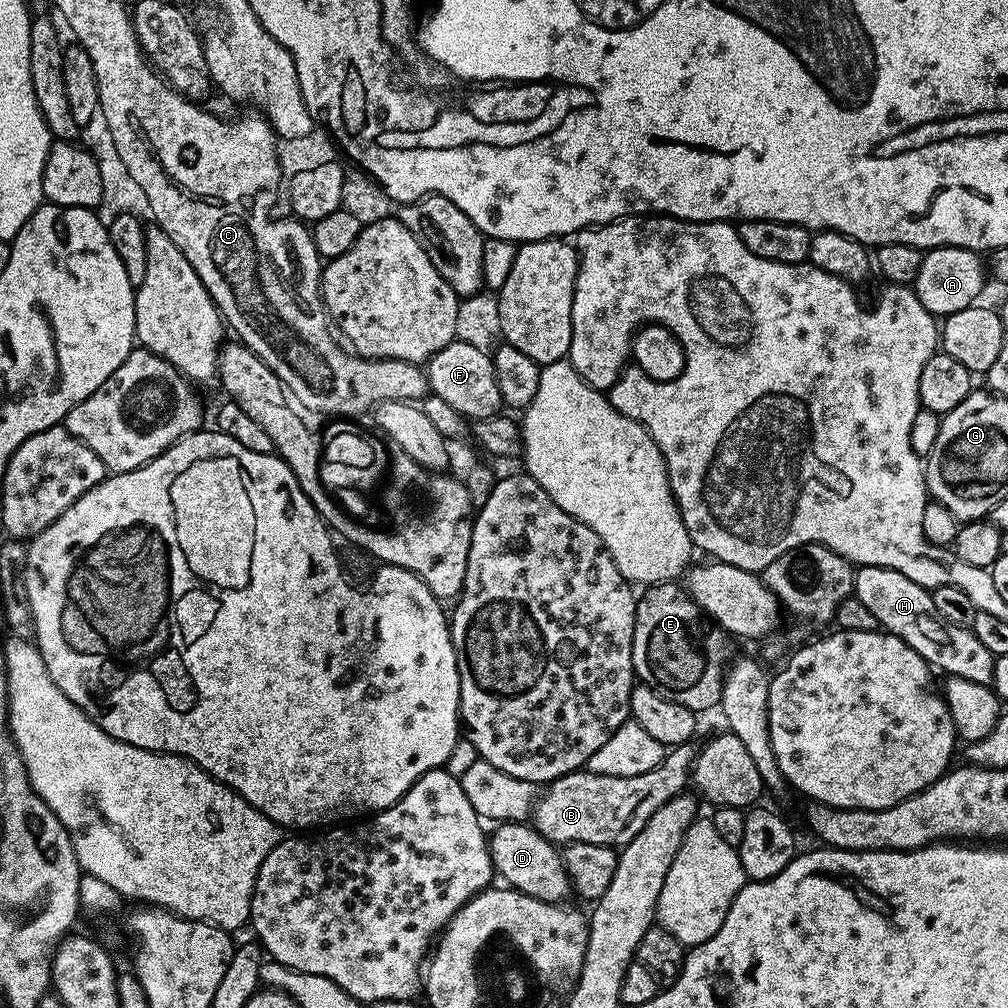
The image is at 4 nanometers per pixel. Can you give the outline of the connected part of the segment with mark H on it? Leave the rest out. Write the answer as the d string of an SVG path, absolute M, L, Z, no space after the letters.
M865 564L855 569L856 583L854 595L874 618L878 618L880 628L900 636L906 646L913 648L929 666L938 667L948 676L970 678L970 682L991 685L992 665L994 657L982 642L973 634L971 628L954 626L946 622L934 610L934 602L929 589L918 586L918 582L910 582L906 574L898 574L898 570L890 570L882 566Z

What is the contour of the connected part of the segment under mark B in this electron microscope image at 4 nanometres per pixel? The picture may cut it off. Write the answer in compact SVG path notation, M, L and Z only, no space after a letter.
M689 742L669 747L662 762L646 774L607 776L581 770L553 780L539 793L530 817L531 827L557 846L574 842L594 842L609 846L629 844L650 822L654 810L666 806L689 787L692 766L696 763L697 745Z

